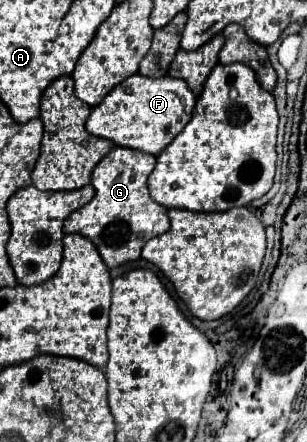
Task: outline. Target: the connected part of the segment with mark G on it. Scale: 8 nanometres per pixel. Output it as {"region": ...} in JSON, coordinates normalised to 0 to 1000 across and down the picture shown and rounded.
{"region":[[[375,330],[303,385],[296,416],[309,443],[290,462],[244,475],[205,507],[212,529],[270,529],[322,566],[355,606],[446,588],[479,543],[550,520],[544,471],[518,466],[479,430],[479,398],[505,380],[505,353]]]}

